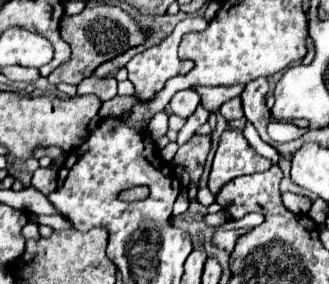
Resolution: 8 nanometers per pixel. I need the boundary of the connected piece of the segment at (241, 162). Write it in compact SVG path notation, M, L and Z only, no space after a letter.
M225 130L213 160L209 174L209 188L213 194L219 192L227 180L235 176L255 174L271 168L271 160L259 156L243 138L241 130Z

